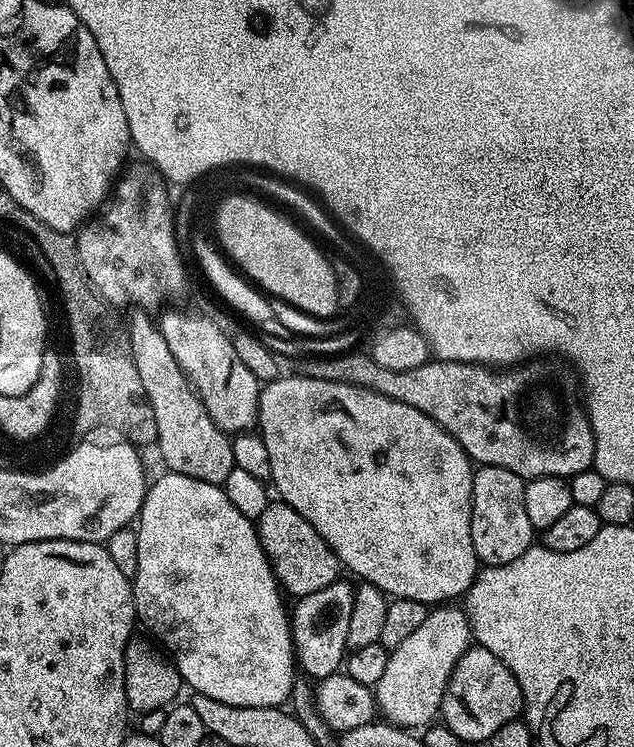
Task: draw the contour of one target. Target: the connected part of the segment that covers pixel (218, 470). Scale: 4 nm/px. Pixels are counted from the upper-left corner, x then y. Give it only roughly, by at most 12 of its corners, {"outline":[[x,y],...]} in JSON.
{"outline":[[127,321],[164,468],[223,486],[236,467],[157,321]]}

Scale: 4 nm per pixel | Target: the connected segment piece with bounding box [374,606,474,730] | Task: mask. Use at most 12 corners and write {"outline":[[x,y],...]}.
{"outline":[[460,606],[431,609],[391,649],[379,715],[423,730],[473,643]]}

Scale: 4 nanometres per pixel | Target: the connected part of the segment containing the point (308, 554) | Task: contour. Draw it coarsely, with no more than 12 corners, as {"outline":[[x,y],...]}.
{"outline":[[286,501],[255,525],[289,597],[341,579],[326,538]]}

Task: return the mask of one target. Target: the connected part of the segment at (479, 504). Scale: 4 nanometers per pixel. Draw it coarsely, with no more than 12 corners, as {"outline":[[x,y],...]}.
{"outline":[[473,471],[470,538],[481,565],[533,547],[525,481]]}

